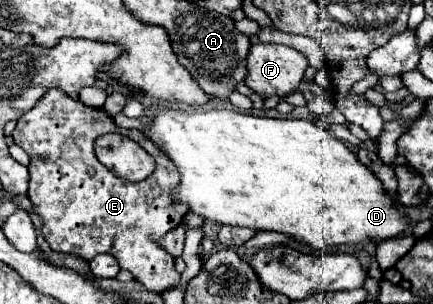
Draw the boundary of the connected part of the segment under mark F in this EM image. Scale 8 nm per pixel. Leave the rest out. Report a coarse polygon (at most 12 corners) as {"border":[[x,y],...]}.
{"border":[[255,43],[247,79],[263,97],[289,95],[309,61],[287,45]]}

